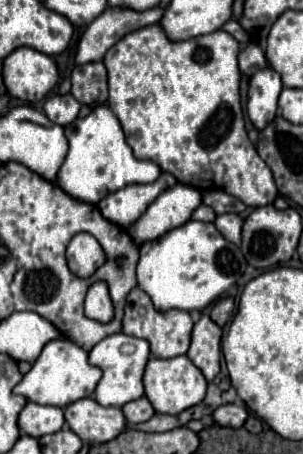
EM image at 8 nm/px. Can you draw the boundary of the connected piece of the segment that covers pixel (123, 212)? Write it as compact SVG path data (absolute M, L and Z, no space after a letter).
M162 173L154 183L132 183L126 185L114 193L110 193L106 199L98 203L102 215L110 219L112 223L120 227L130 227L144 211L146 207L168 187L176 185L174 175Z

